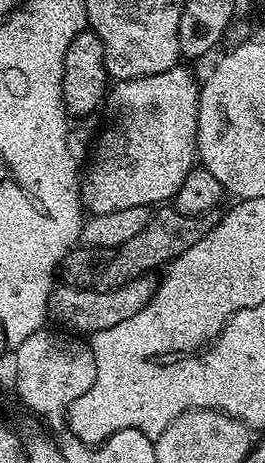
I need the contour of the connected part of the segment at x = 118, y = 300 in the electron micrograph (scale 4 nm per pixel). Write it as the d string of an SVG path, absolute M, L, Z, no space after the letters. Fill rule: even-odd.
M152 276L135 278L113 290L99 288L81 288L79 286L57 285L48 295L48 318L56 321L61 331L71 332L76 336L91 336L106 332L106 328L115 328L122 320L138 316L146 304L156 295L157 279Z

